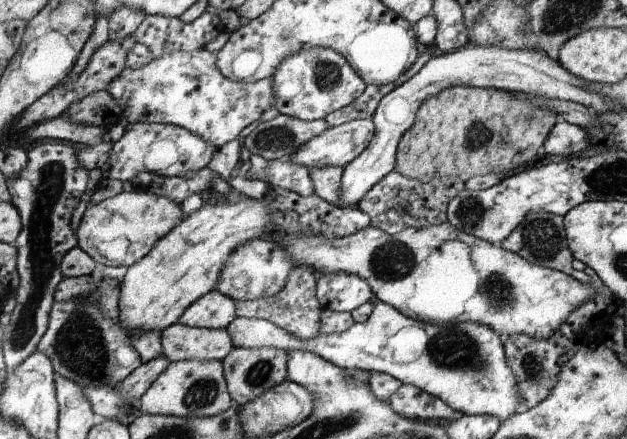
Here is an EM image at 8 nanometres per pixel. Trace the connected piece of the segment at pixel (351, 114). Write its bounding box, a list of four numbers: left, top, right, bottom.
[325,73,410,127]

